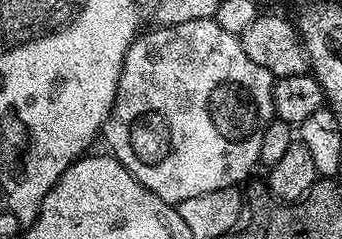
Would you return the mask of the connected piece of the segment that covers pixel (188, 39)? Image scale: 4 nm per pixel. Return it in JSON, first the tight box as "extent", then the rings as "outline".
{"extent":[103,18,275,205],"outline":[[[216,18],[212,19],[200,19],[199,21],[183,21],[179,25],[171,25],[170,27],[162,27],[160,25],[154,26],[154,31],[146,30],[144,33],[138,34],[134,39],[131,46],[127,49],[125,54],[125,60],[121,63],[121,76],[117,82],[117,92],[115,93],[115,101],[113,102],[113,108],[109,110],[109,120],[105,122],[103,128],[103,140],[108,150],[111,152],[114,159],[117,159],[129,170],[131,174],[137,180],[142,183],[147,189],[151,189],[151,193],[155,193],[159,197],[163,197],[163,201],[172,203],[174,205],[187,201],[187,197],[203,197],[203,193],[211,193],[212,191],[224,191],[226,189],[236,188],[236,183],[241,183],[249,174],[253,171],[253,166],[256,168],[259,163],[259,145],[263,142],[263,129],[268,125],[269,120],[274,118],[273,113],[273,85],[275,82],[275,76],[267,69],[263,69],[263,65],[255,65],[255,61],[251,61],[251,57],[247,57],[247,53],[243,49],[238,36],[227,33],[227,29],[219,29]]]}

